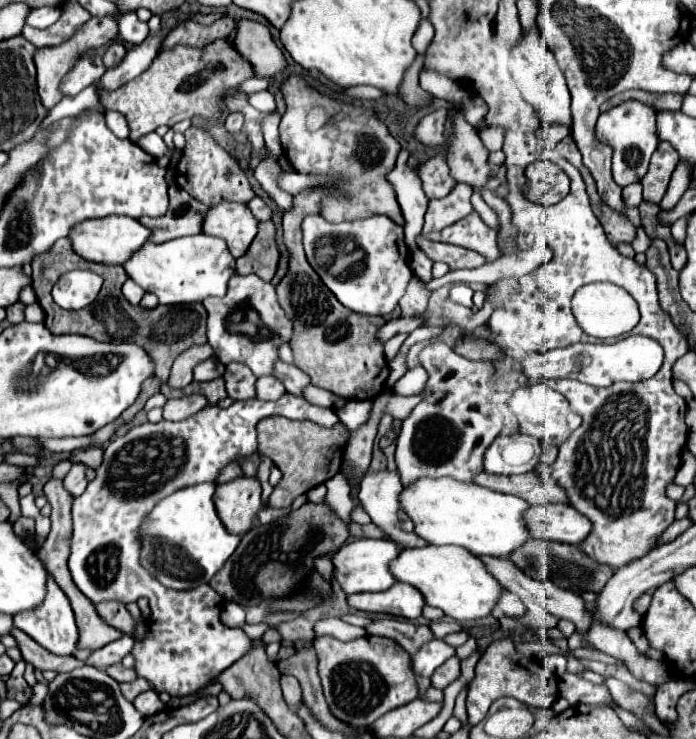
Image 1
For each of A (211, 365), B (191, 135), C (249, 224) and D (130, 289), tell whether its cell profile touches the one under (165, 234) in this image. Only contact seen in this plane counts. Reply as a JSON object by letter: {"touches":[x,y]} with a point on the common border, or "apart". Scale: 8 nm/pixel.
{"A":"apart","B":{"touches":[192,196]},"C":{"touches":[205,219]},"D":"apart"}

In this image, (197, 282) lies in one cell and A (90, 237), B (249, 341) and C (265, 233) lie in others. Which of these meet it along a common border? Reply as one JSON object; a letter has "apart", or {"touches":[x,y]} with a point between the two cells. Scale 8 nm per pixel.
{"A":{"touches":[134,253]},"B":{"touches":[224,293]},"C":{"touches":[235,265]}}

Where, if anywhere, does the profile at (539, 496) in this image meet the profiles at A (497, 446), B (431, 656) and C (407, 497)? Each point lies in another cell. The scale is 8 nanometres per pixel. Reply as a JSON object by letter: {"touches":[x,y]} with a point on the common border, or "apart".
{"A":{"touches":[507,475]},"B":"apart","C":{"touches":[504,492]}}

